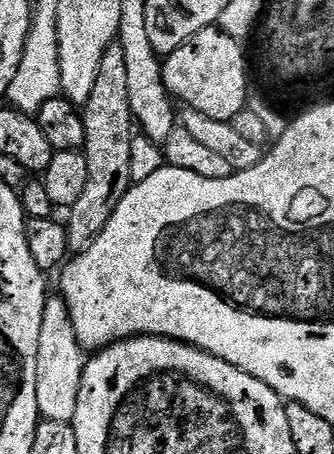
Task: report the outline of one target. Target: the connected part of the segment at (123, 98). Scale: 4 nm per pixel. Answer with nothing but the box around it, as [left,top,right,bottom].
[67,41,136,254]

